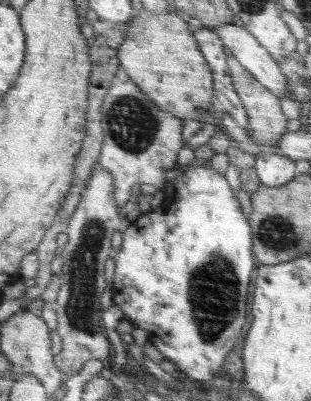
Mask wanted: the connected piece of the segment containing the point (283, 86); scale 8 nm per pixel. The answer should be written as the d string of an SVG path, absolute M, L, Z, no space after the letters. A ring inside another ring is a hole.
M239 22L226 23L211 30L215 31L224 45L229 47L231 55L236 57L261 85L267 86L278 98L290 93L288 78L285 77L280 64Z

